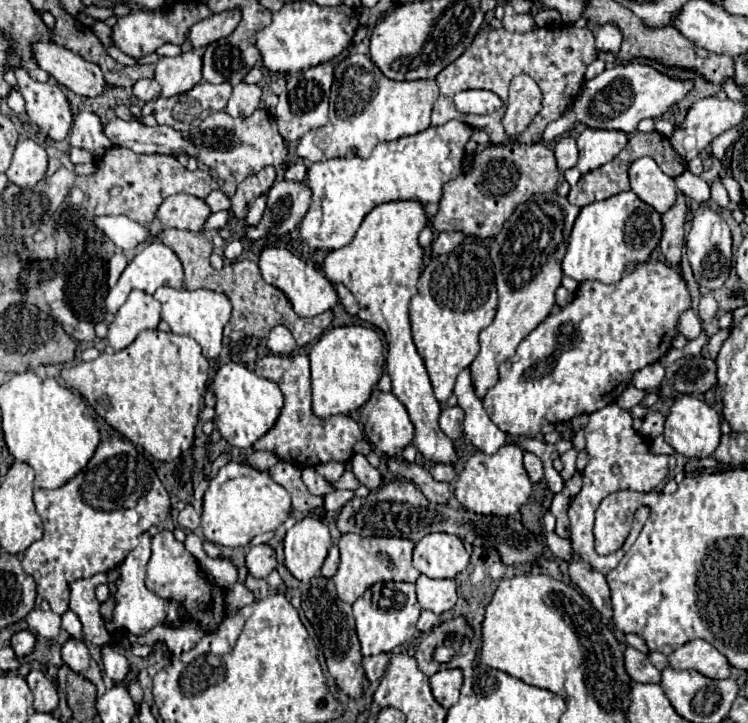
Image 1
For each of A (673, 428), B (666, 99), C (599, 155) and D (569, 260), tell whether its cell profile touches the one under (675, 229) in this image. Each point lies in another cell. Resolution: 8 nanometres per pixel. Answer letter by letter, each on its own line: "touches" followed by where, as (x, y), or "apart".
A: apart
B: apart
C: apart
D: touches (662, 229)

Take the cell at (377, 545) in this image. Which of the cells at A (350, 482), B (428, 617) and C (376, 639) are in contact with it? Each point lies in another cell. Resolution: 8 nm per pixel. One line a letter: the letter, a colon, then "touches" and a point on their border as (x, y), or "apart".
A: apart
B: apart
C: touches (382, 581)

